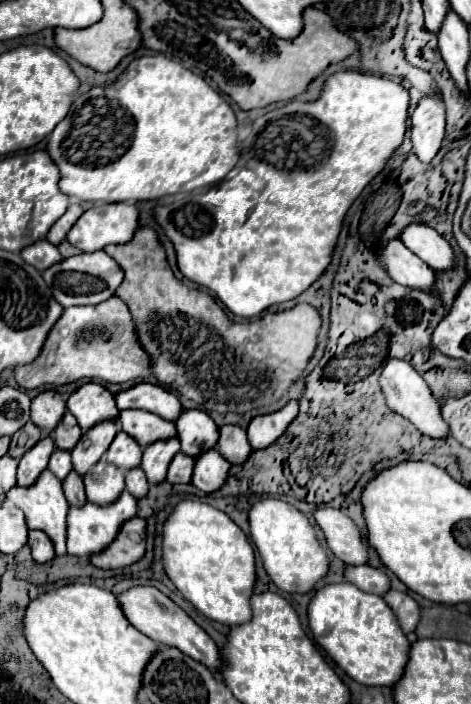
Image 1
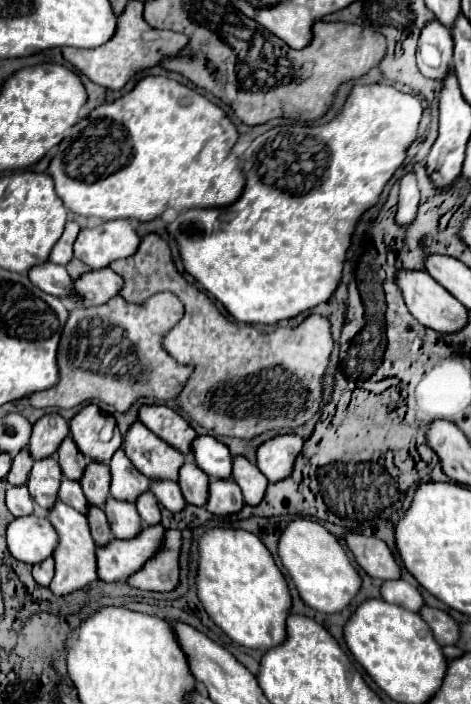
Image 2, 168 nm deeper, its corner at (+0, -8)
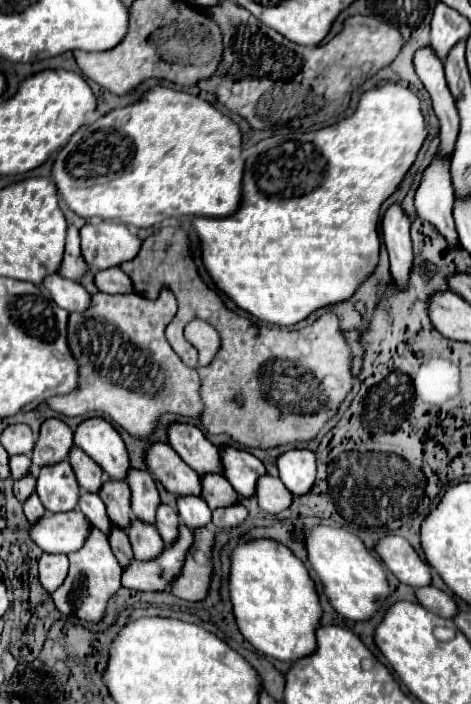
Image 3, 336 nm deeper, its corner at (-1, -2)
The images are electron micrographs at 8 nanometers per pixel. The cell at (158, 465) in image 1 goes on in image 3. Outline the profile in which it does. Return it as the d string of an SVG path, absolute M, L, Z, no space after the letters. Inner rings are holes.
M181 496L181 498L177 498L177 506L179 506L179 518L191 530L203 528L211 522L211 510L203 498Z

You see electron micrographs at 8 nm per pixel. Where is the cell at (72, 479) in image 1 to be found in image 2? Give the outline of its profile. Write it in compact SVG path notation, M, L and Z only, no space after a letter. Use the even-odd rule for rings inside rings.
M88 504L88 510L86 510L86 518L88 518L88 524L90 524L90 532L92 532L92 538L96 544L106 544L112 534L110 534L110 528L108 528L108 522L106 522L106 516L104 512L94 506L94 504Z

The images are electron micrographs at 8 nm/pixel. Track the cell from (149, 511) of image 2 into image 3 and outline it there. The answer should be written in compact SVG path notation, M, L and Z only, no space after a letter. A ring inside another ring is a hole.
M165 504L157 508L157 530L165 542L175 542L175 534L179 534L179 516L173 508Z

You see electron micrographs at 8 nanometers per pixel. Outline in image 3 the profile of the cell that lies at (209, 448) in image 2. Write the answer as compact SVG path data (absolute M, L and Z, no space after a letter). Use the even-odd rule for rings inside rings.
M221 448L221 458L225 466L225 478L233 484L233 488L243 496L255 496L255 486L259 476L267 474L265 464L245 450Z

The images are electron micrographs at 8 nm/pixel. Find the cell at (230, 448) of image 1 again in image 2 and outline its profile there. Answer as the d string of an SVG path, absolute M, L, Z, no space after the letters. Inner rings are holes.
M234 456L234 468L232 468L232 480L242 488L244 502L250 506L260 504L266 492L266 476L244 456Z

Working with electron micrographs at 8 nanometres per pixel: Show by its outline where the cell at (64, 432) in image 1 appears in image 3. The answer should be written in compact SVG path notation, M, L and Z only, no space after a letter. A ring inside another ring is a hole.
M73 448L71 454L69 454L69 462L75 470L75 476L81 484L83 490L87 492L99 492L101 486L103 486L103 470L97 466L97 462L93 458L89 458L83 450L79 448Z

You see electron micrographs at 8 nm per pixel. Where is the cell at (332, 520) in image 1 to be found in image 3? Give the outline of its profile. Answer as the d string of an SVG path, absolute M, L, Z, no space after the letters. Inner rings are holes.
M387 536L379 540L375 550L385 566L399 578L399 582L411 588L423 588L431 584L431 566L403 536Z

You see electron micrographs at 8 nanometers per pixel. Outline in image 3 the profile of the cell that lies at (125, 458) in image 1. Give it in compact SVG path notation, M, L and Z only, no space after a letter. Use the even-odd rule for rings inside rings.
M131 470L127 476L129 488L131 488L131 510L133 516L147 522L147 524L155 524L155 510L159 508L159 492L155 488L153 478L147 472L141 470Z

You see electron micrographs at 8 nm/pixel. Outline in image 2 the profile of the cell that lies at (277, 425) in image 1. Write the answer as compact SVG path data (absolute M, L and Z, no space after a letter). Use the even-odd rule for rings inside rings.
M280 434L262 442L256 450L256 466L270 480L284 480L292 472L294 458L302 450L304 440L298 434Z

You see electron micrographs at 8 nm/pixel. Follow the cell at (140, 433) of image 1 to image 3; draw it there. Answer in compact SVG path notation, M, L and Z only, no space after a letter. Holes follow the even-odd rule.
M153 444L147 452L147 466L167 492L175 496L201 496L199 474L195 474L169 444Z

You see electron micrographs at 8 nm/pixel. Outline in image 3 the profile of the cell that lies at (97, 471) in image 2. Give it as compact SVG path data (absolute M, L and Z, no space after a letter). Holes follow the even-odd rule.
M105 478L105 484L103 484L99 496L105 502L107 514L115 522L115 526L125 530L127 524L131 522L131 514L129 514L131 512L131 490L129 490L127 482Z

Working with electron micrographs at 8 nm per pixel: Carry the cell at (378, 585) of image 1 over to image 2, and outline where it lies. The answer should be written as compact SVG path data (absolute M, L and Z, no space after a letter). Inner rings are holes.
M384 580L380 586L380 596L386 602L398 604L400 608L406 608L412 612L418 612L424 606L418 588L404 580Z

